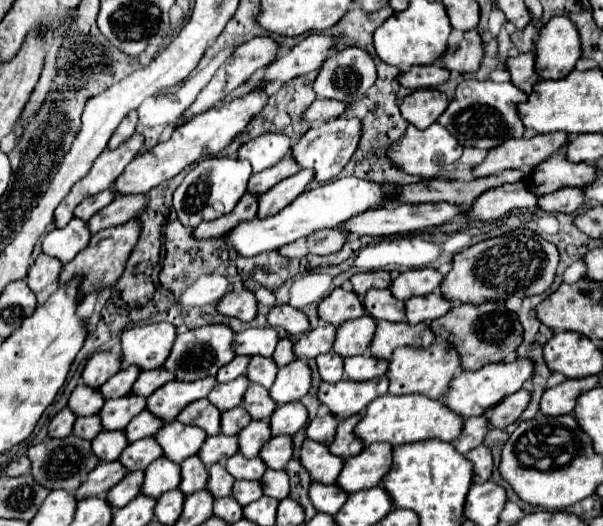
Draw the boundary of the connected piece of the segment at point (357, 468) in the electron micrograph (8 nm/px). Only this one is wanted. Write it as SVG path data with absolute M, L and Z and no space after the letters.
M371 444L361 450L355 458L349 458L339 476L339 486L353 494L365 488L373 488L383 482L383 476L391 470L391 444Z

